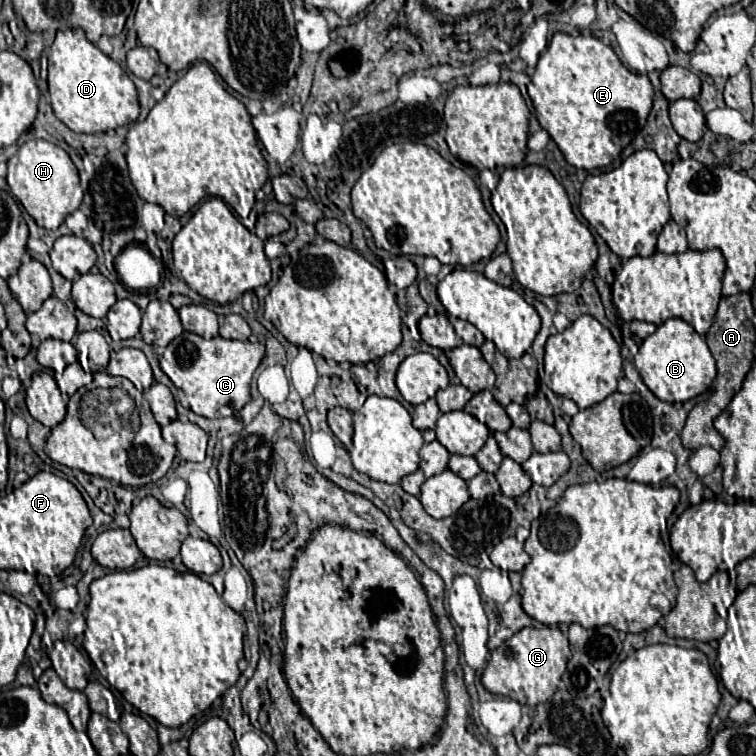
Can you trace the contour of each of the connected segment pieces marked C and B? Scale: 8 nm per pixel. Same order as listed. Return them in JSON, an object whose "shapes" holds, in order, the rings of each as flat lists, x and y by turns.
{"shapes":[[[184,331,166,347,160,367,170,377,170,381,180,389,188,401,188,407,202,417,218,419,238,413,250,401,250,379,264,357,262,343,232,341,224,337,214,337,210,341,196,333]],[[676,317,664,321,654,335,648,335,644,339,638,355,634,357,634,365,646,387,660,401,668,401,668,403,688,401,704,393,714,383,716,377,716,363,704,337,698,335,692,325]]]}

